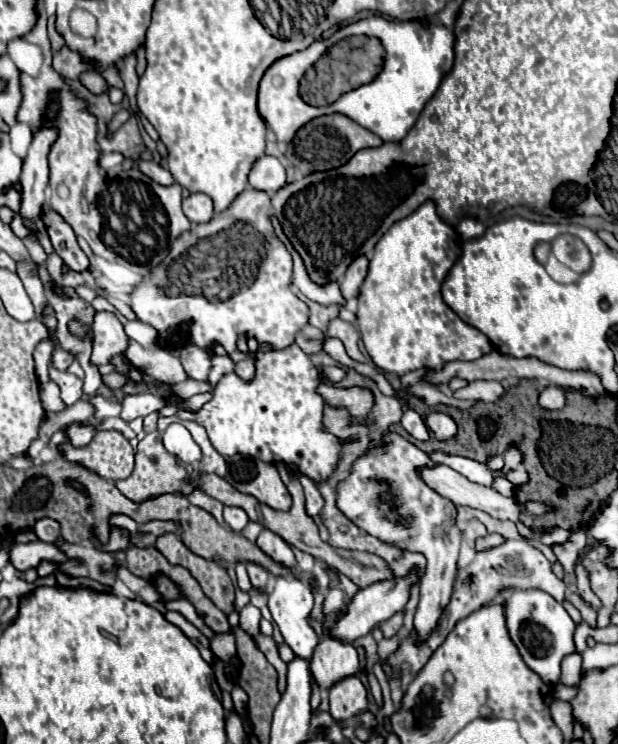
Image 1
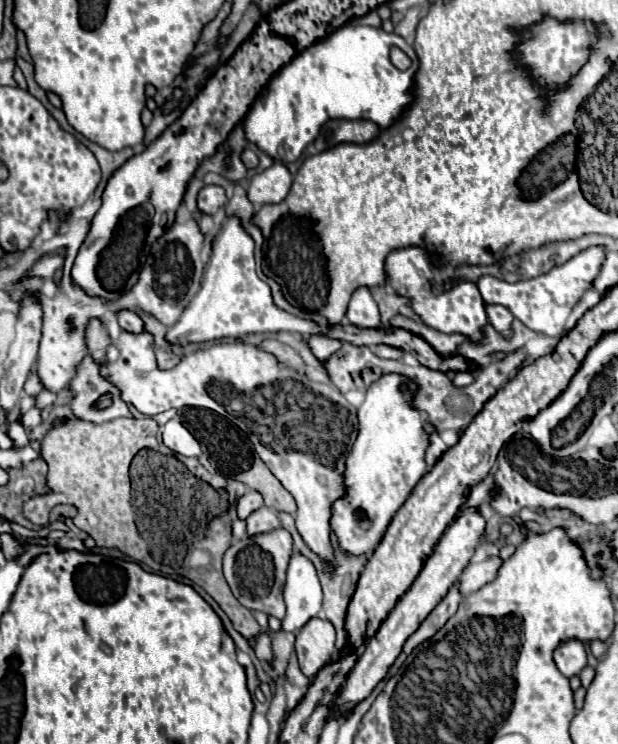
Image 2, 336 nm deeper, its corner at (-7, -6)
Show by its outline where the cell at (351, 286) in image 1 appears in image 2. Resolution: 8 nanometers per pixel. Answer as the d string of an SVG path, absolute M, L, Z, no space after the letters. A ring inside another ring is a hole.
M361 286L353 292L347 308L347 318L351 324L361 328L381 328L377 302L373 300L371 290L367 286Z

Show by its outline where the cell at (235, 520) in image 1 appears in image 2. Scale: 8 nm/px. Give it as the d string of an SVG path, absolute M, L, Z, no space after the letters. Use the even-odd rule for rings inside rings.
M249 490L241 500L239 500L239 506L237 506L237 516L241 520L247 520L247 516L255 510L259 510L263 506L263 498L259 496L259 492L253 492Z

